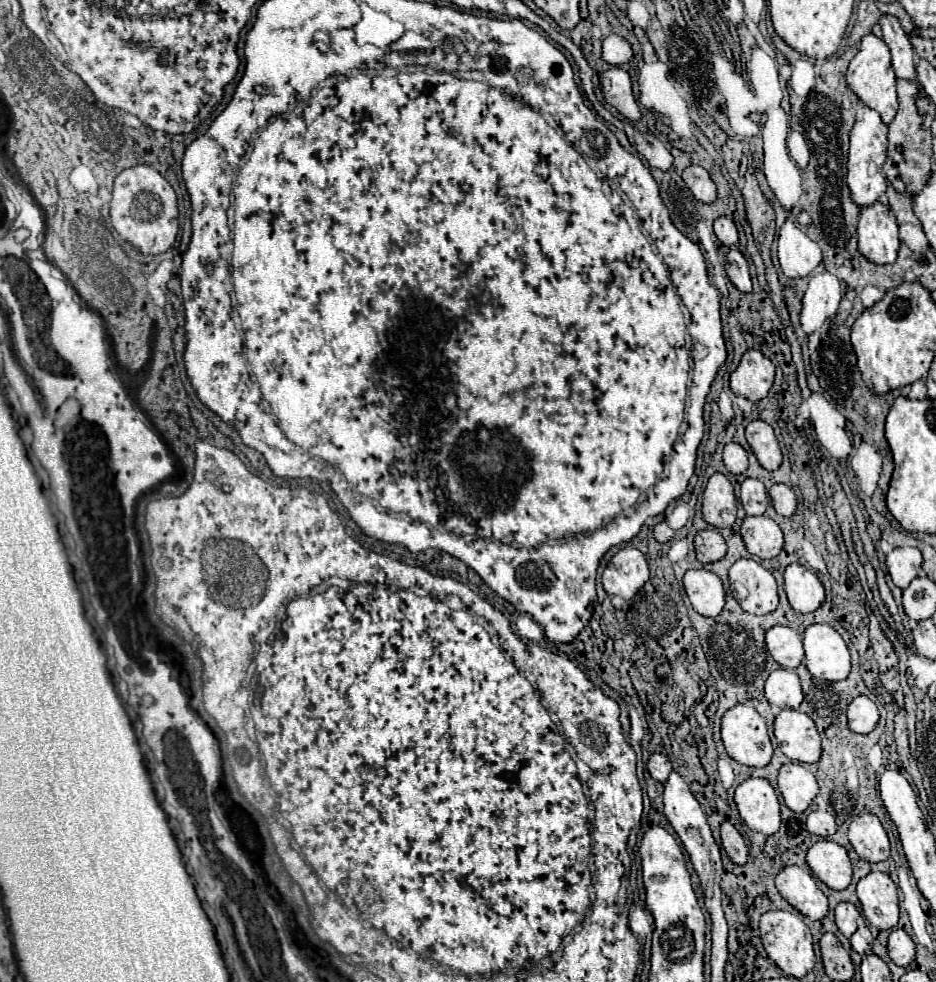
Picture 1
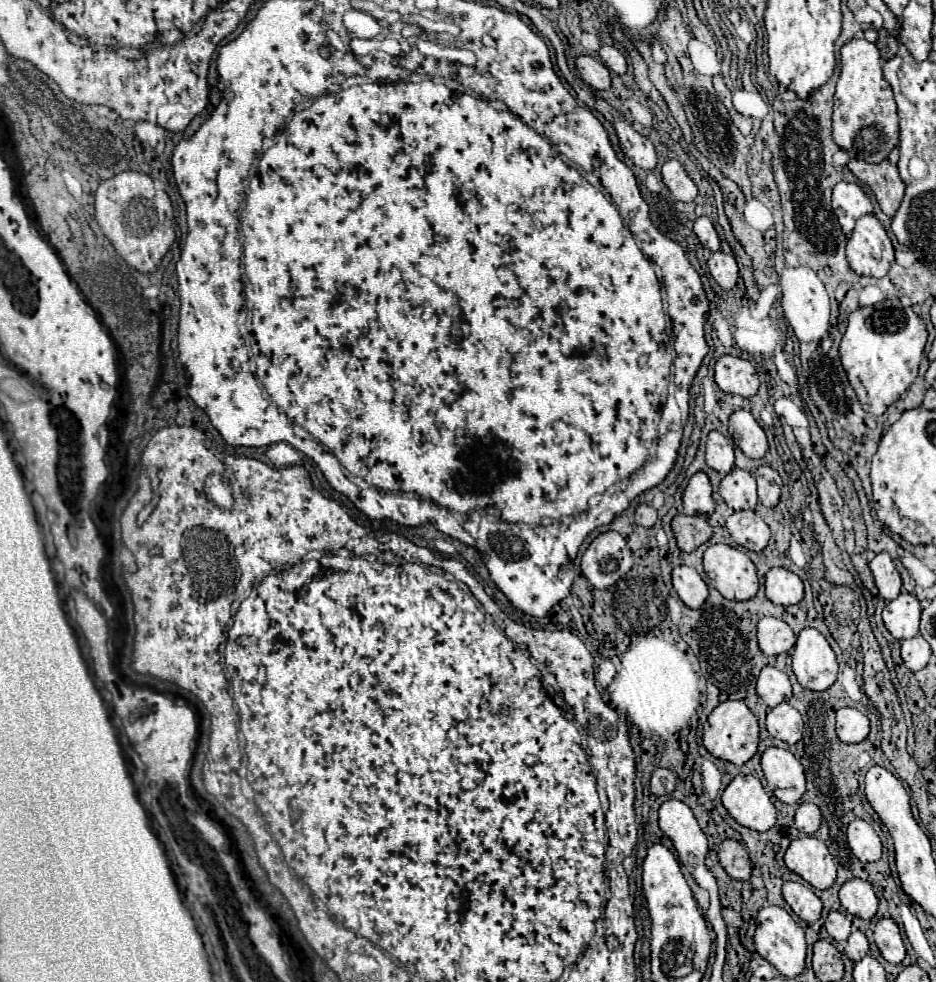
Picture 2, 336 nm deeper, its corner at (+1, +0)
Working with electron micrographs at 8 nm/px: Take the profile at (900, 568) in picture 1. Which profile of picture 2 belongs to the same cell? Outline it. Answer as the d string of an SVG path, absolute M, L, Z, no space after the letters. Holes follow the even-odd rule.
M878 553L870 563L870 571L874 575L874 583L878 589L878 597L884 601L892 601L900 595L902 579L898 569L894 567L894 561L888 553Z

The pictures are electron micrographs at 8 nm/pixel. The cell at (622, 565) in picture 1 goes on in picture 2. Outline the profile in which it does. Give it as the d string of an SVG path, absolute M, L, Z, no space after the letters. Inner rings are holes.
M600 533L582 555L582 575L596 589L612 587L632 567L632 551L620 533Z

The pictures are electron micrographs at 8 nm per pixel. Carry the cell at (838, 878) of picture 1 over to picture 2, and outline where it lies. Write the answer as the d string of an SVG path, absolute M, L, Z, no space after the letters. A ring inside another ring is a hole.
M800 837L790 843L784 863L814 889L828 889L836 881L836 863L824 843L816 837Z

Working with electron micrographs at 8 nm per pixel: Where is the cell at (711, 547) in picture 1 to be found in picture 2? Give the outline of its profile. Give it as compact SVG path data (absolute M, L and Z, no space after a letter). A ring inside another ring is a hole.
M676 515L672 519L672 531L680 551L694 551L712 537L712 527L708 525L706 517L700 515Z

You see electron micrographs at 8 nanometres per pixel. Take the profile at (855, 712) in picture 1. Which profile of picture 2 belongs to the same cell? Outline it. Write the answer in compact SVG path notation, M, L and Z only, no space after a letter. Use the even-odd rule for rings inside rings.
M844 707L836 711L836 735L842 743L860 743L868 737L870 721L858 709Z

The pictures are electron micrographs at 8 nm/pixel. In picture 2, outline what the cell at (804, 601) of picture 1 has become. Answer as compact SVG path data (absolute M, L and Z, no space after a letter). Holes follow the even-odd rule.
M770 569L766 573L766 597L782 607L796 605L804 597L802 579L788 569Z

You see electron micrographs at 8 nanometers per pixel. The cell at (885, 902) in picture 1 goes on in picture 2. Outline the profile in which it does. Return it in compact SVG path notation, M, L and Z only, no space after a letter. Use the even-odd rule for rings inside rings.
M850 879L840 887L838 895L840 895L842 907L854 917L870 919L878 909L878 897L868 881Z

